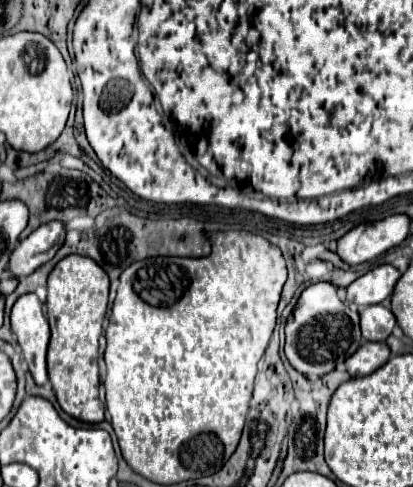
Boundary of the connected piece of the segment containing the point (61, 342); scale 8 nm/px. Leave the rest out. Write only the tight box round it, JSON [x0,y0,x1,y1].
[48,255,110,423]

